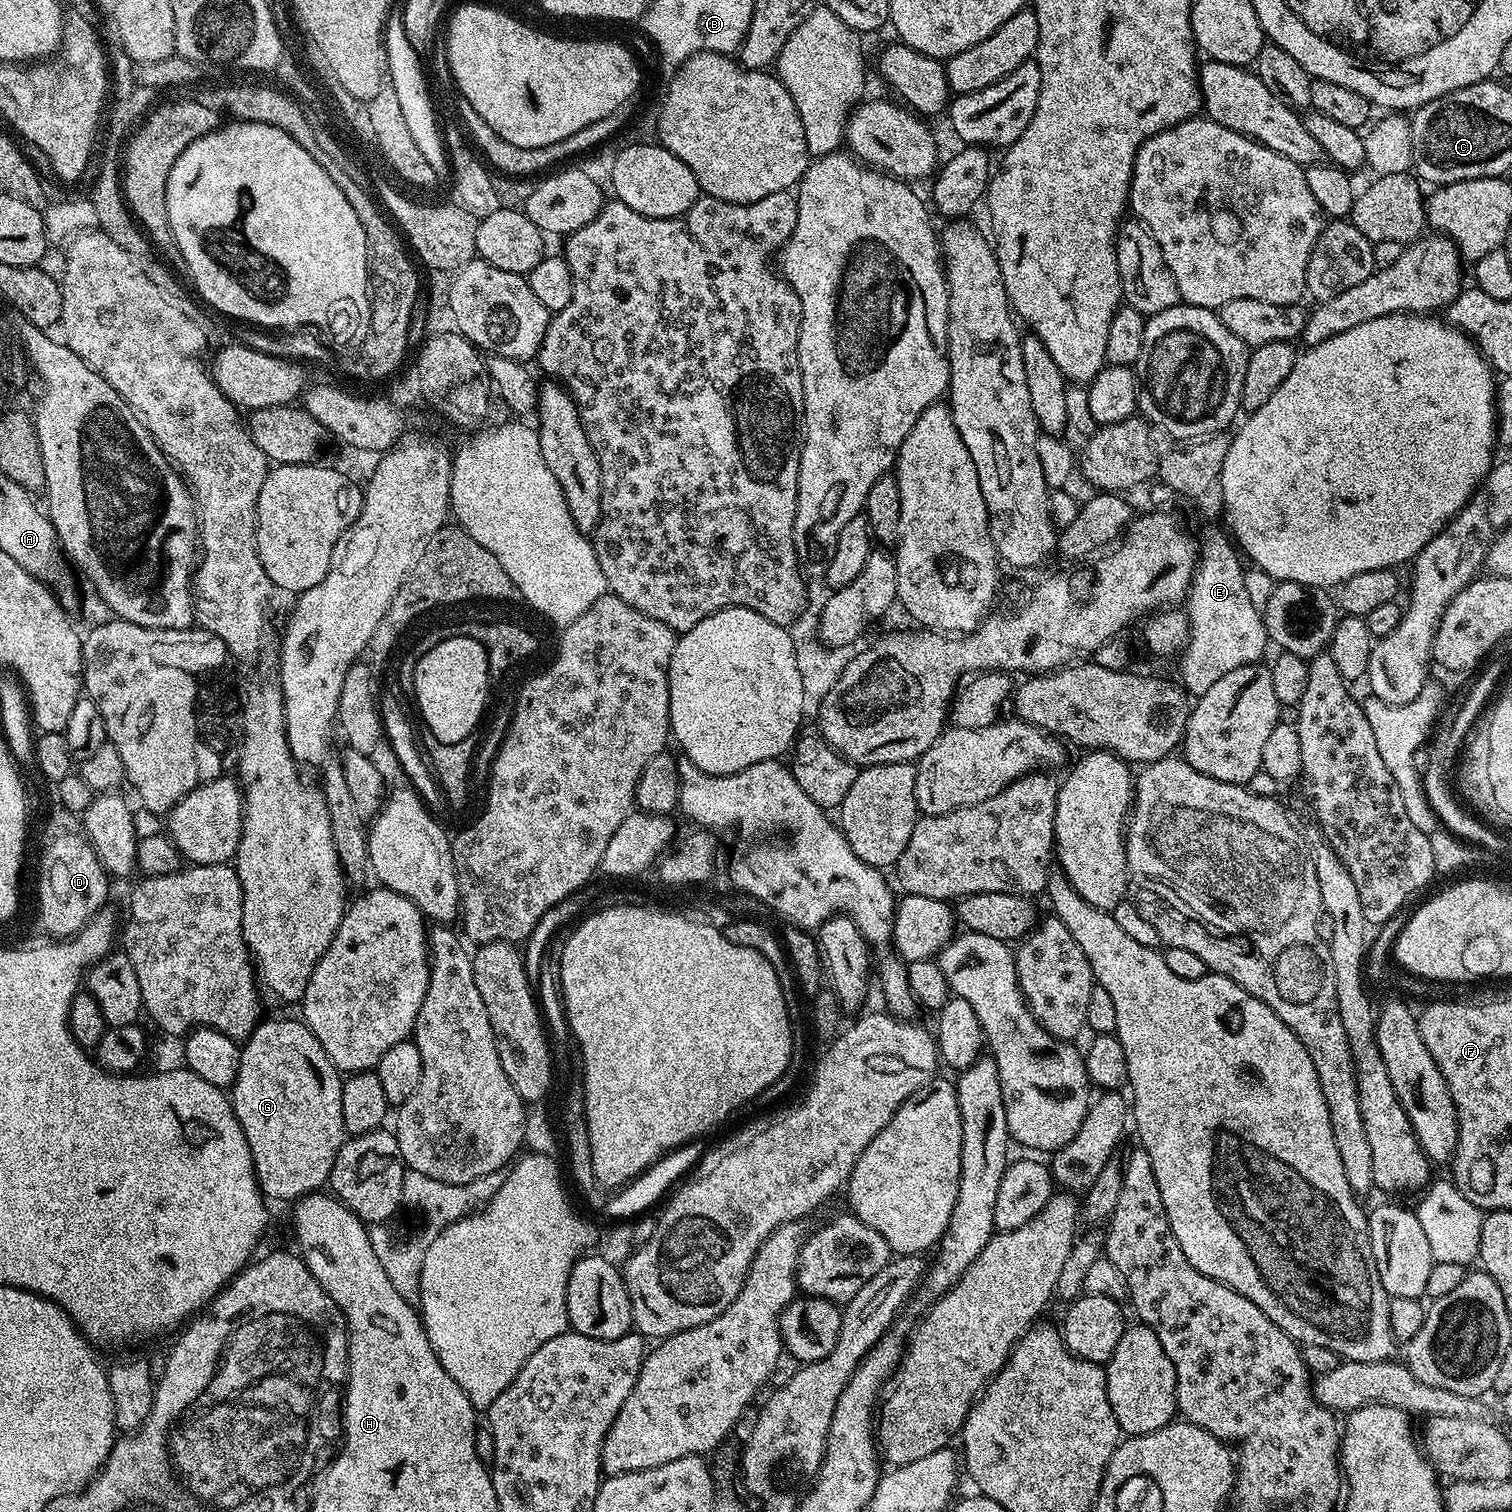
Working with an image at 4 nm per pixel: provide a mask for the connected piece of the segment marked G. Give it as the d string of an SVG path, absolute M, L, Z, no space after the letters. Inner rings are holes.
M261 1019L248 1039L243 1041L236 1080L230 1087L232 1115L238 1118L242 1134L246 1134L256 1180L269 1201L295 1202L311 1192L321 1191L329 1183L334 1158L346 1139L342 1118L343 1085L342 1074L333 1066L326 1050L322 1050L322 1042L314 1038L303 1019Z

